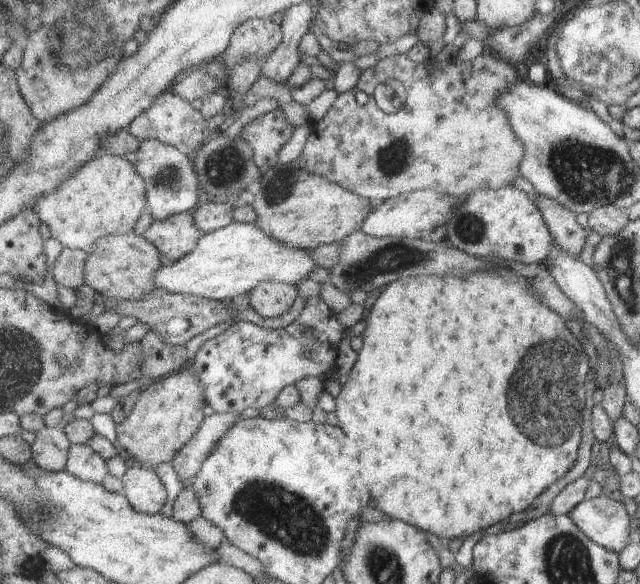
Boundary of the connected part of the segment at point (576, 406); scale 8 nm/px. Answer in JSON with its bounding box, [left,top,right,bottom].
[336,266,588,542]

